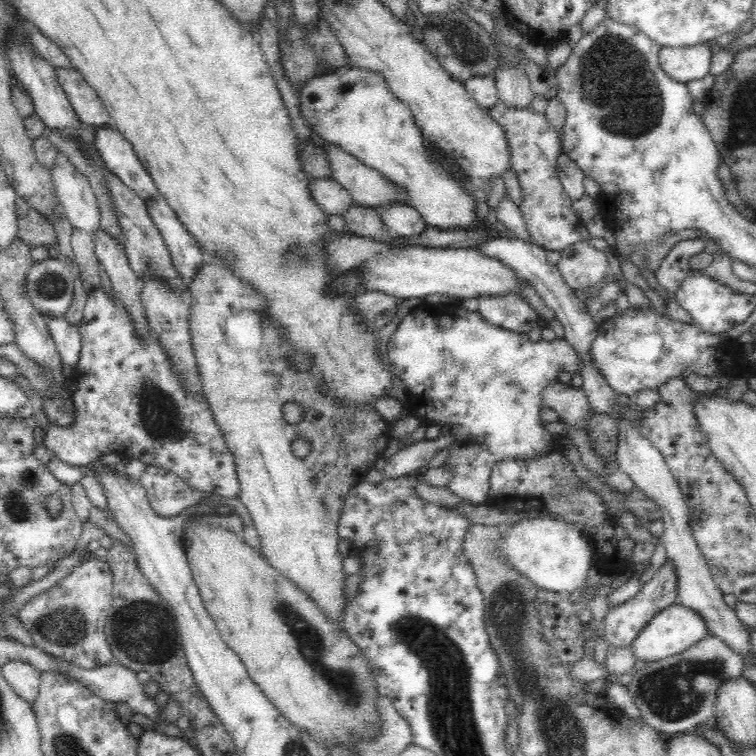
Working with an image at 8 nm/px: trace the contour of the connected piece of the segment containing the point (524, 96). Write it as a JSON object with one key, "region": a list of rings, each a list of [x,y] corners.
{"region":[[[499,67],[496,71],[495,85],[498,98],[510,107],[531,108],[535,92],[531,89],[528,75],[519,67]]]}

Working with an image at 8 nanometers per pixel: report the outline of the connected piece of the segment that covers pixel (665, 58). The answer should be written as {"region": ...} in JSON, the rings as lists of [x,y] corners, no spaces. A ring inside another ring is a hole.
{"region":[[[696,43],[689,47],[661,47],[658,63],[668,77],[687,83],[708,75],[711,58],[711,43]]]}

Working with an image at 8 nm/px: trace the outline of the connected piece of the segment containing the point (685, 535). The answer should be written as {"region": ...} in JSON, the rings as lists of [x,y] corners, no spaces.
{"region":[[[622,417],[618,424],[618,446],[615,460],[618,470],[625,472],[633,480],[635,489],[659,505],[664,522],[663,544],[667,558],[673,564],[677,576],[677,600],[680,605],[695,610],[705,620],[710,634],[722,639],[734,653],[742,656],[754,654],[749,635],[749,628],[740,622],[736,611],[724,601],[724,593],[714,582],[708,569],[706,558],[700,553],[692,536],[689,525],[690,513],[685,497],[680,493],[680,486],[670,472],[662,453],[637,428],[634,428],[628,417]]]}

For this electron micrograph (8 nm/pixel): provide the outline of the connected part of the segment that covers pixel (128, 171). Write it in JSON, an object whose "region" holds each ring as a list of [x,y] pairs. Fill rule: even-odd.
{"region":[[[110,126],[94,128],[94,147],[104,166],[143,199],[158,198],[158,187],[134,152],[130,141]]]}

